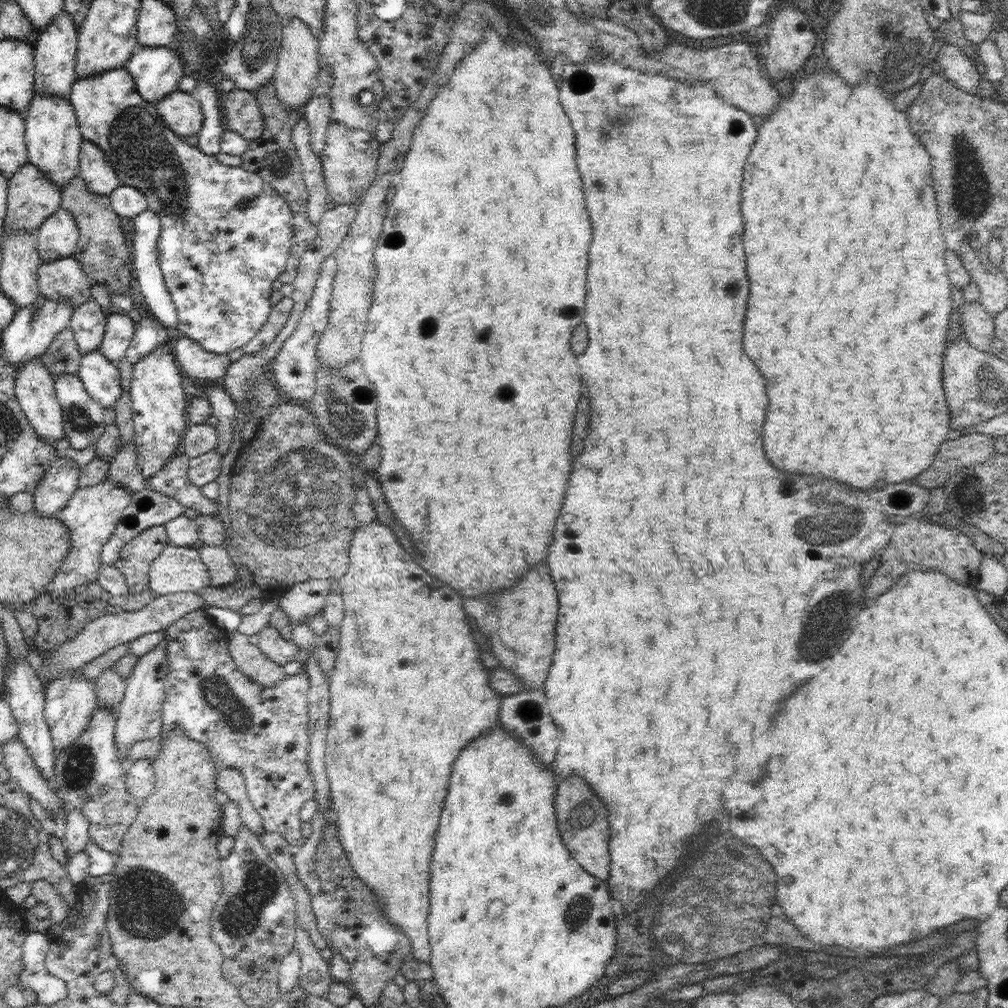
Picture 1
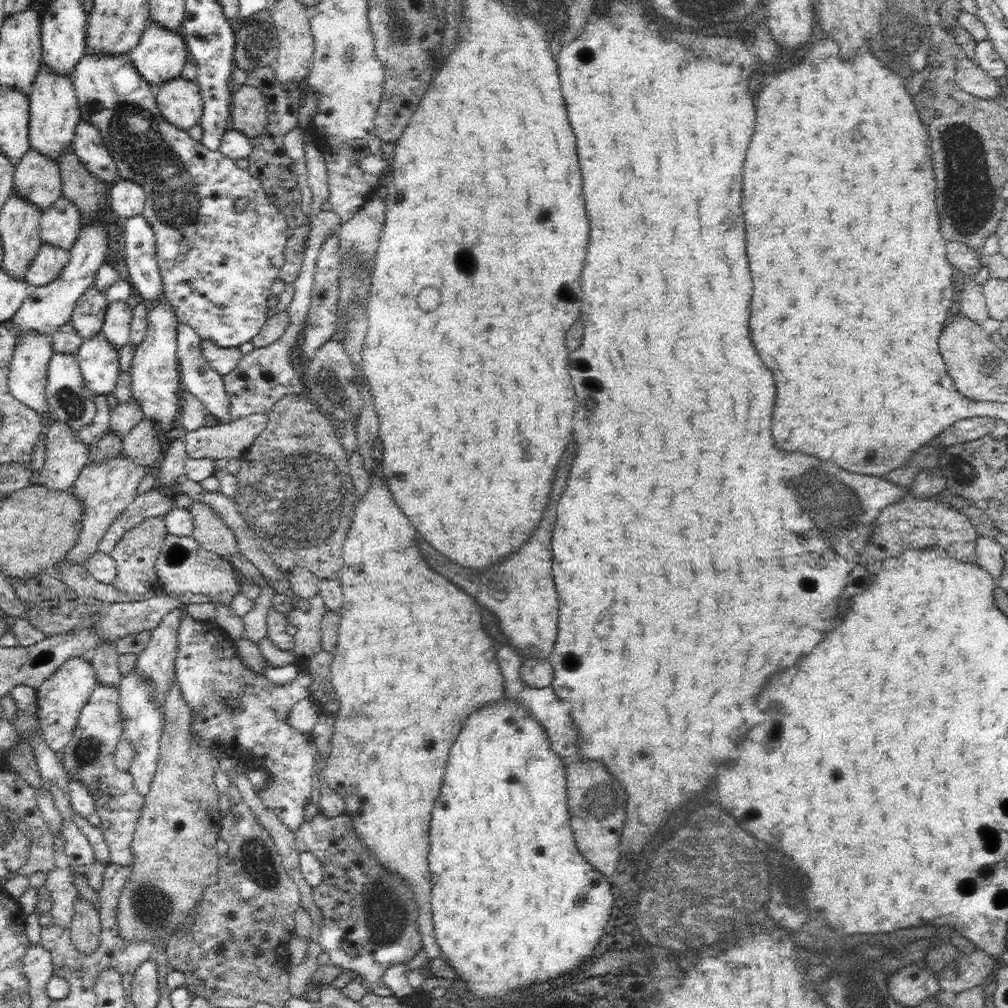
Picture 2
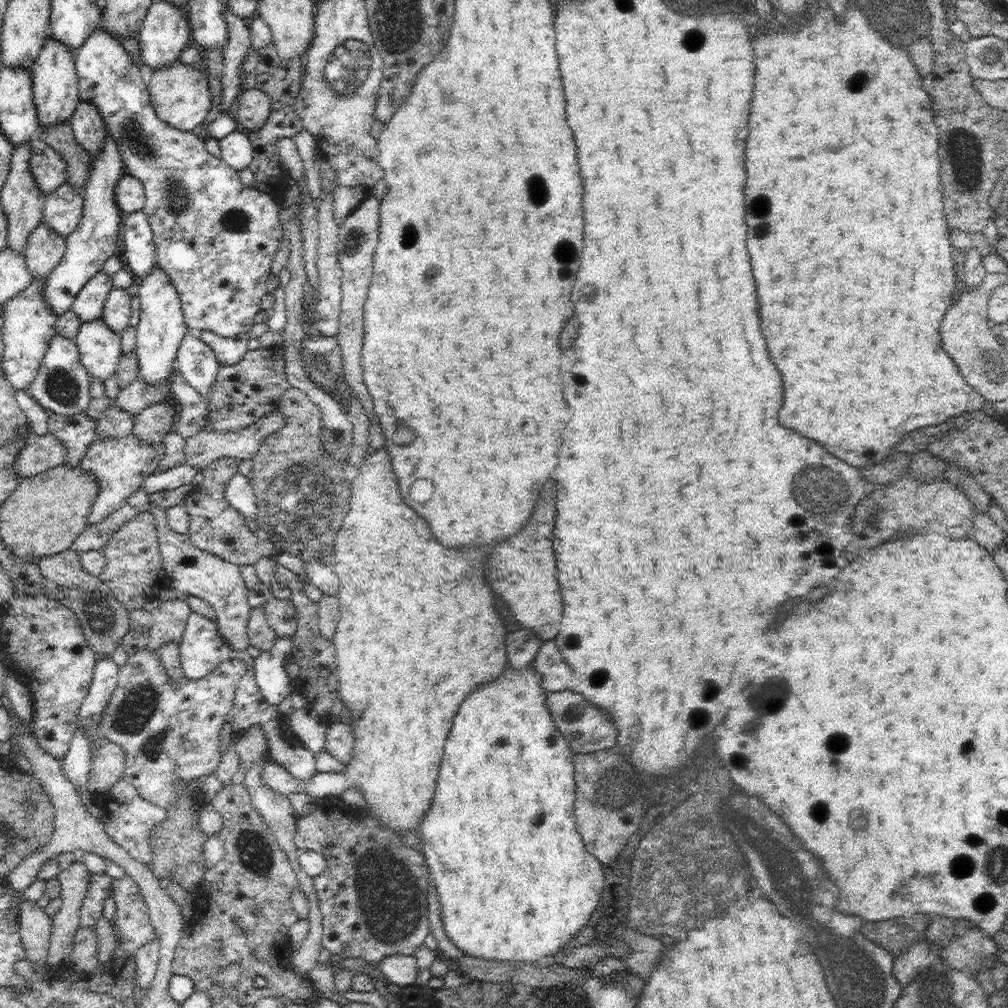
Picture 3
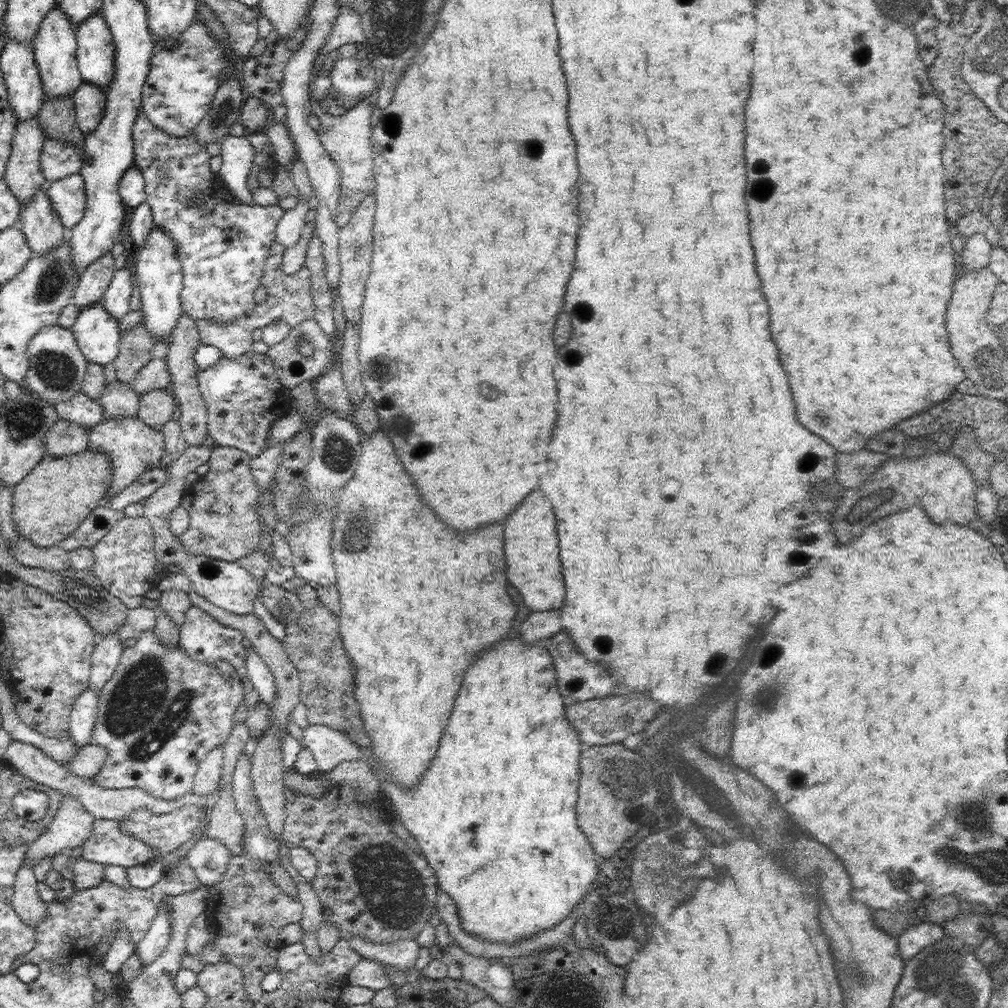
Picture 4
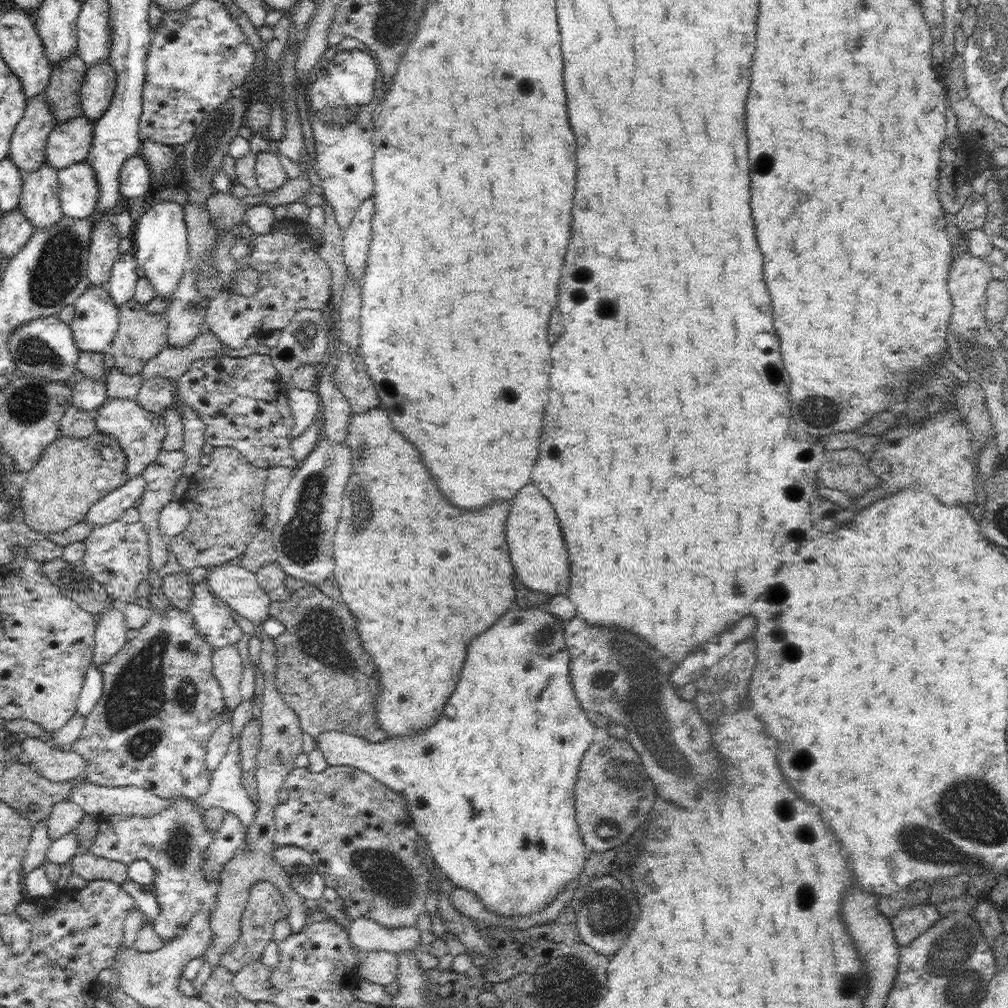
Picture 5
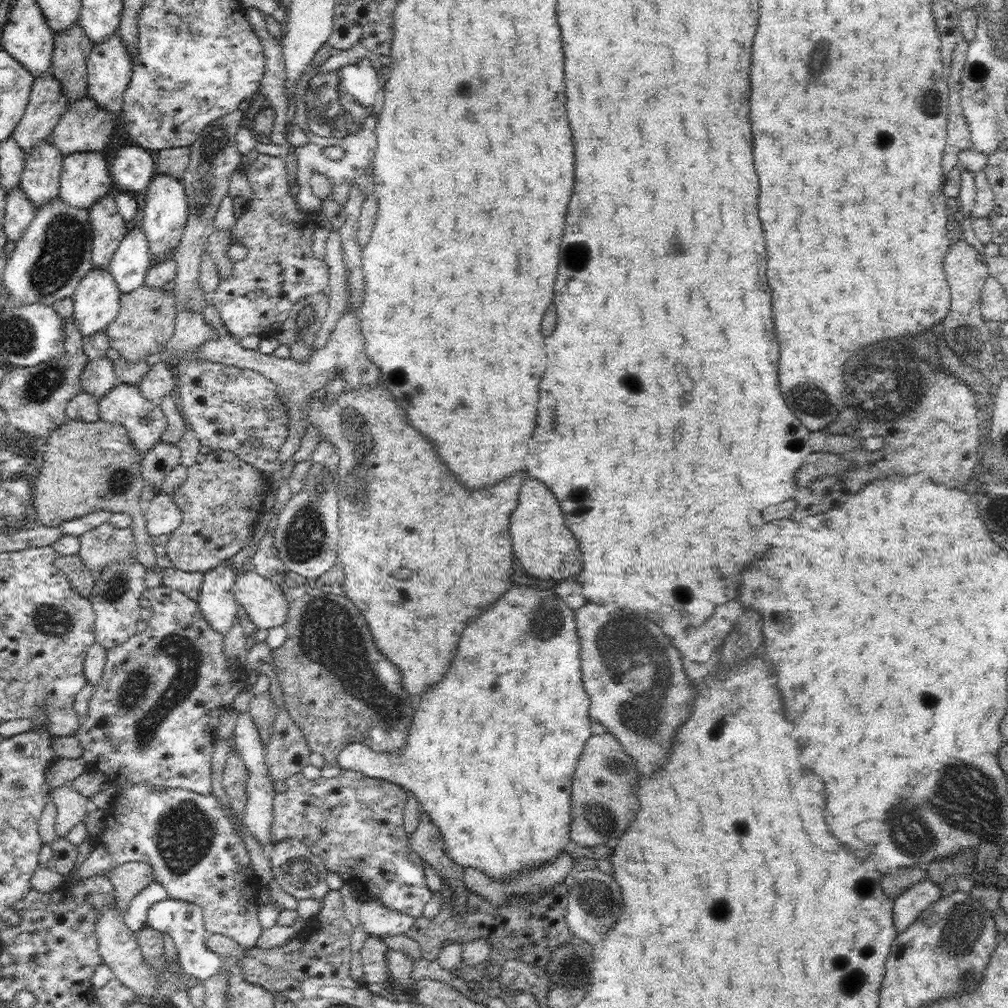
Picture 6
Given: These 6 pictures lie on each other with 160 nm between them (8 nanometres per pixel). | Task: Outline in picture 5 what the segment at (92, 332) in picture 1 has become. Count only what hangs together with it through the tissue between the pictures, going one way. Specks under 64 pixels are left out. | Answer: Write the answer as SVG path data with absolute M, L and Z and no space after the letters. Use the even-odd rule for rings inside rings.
M105 214L93 225L89 246L87 277L89 286L106 284L118 255L120 237L116 232L112 214Z

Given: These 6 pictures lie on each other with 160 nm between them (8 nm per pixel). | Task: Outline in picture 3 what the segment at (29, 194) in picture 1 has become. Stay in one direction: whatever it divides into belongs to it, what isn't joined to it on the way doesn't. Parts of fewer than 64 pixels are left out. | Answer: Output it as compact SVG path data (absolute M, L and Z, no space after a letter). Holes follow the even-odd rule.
M41 138L31 139L30 171L37 187L45 194L52 194L68 180L68 167L64 159Z

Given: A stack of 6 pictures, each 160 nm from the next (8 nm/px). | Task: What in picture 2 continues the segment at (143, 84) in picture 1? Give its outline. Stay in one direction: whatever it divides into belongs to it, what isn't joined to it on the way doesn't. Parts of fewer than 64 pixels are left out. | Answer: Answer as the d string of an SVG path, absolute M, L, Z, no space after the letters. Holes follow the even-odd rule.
M150 19L140 42L127 55L153 89L167 80L178 78L184 64L190 61L183 35L168 31Z

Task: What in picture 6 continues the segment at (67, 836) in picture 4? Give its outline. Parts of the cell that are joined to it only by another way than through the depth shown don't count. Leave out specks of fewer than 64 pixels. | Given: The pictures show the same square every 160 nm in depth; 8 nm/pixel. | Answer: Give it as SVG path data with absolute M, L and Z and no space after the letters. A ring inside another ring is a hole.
M71 783L54 788L49 798L57 810L55 831L58 837L68 834L76 824L83 821L91 809L89 798L76 792Z

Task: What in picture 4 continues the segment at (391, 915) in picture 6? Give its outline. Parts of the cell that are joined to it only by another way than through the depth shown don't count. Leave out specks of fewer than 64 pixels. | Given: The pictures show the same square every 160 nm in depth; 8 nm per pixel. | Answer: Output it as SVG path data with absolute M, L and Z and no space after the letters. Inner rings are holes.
M349 936L348 942L362 957L377 960L384 965L389 964L402 972L414 968L418 952L420 952L416 938L382 944L381 942L370 942L363 936Z

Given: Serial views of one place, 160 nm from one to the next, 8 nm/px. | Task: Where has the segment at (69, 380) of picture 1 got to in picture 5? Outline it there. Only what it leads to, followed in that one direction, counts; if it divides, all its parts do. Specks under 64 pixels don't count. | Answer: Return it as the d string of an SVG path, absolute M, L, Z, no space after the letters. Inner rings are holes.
M57 315L37 318L17 328L8 341L8 348L18 373L34 379L42 377L56 383L72 379L72 374L77 372L81 351L75 343L71 326L62 322Z

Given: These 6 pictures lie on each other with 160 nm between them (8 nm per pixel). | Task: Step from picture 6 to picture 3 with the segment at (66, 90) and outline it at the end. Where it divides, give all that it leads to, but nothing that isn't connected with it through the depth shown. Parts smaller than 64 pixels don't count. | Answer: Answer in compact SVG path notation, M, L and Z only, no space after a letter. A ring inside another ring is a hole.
M70 120L52 126L40 126L38 138L64 159L68 167L67 182L78 189L84 188L90 178L93 157L75 139Z

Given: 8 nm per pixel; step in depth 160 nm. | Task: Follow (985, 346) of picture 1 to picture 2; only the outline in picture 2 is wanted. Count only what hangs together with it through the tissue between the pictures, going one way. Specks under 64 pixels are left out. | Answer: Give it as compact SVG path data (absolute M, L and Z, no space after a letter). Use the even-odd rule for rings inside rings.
M973 276L967 279L962 290L956 295L956 309L982 327L982 322L990 318L985 303L982 285L974 282Z

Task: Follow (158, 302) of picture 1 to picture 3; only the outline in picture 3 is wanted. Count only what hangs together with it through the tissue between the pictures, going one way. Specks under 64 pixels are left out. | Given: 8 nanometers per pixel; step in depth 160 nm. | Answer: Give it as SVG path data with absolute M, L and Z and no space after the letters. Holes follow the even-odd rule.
M143 210L124 215L123 223L125 252L121 255L127 262L128 270L140 281L146 278L157 264L157 246L153 230ZM190 335L181 342L175 362L188 384L209 400L210 390L222 365L212 348L198 335Z

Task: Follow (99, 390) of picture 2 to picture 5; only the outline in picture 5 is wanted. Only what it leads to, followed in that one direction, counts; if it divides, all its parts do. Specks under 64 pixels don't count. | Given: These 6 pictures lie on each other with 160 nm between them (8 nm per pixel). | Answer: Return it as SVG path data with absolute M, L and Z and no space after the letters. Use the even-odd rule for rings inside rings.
M105 285L89 286L73 306L75 315L69 325L73 330L77 347L84 352L102 352L104 354L109 351L112 339L119 327L119 308L114 304L110 293L105 289Z

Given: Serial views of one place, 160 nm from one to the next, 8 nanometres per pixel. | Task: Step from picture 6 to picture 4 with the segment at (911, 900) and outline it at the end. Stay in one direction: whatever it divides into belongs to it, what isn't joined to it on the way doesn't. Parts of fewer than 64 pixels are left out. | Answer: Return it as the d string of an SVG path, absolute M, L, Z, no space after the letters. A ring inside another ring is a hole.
M925 921L918 926L911 926L897 938L902 960L907 963L920 950L942 940L943 936L945 936L943 927L934 922Z

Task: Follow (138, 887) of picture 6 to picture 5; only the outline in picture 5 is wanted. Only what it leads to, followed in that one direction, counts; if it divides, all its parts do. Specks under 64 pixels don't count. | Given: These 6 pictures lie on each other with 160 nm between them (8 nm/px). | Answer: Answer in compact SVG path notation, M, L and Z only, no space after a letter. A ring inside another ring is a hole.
M79 851L71 860L72 873L86 881L108 880L123 887L128 878L129 866L117 861L93 855L89 851Z

